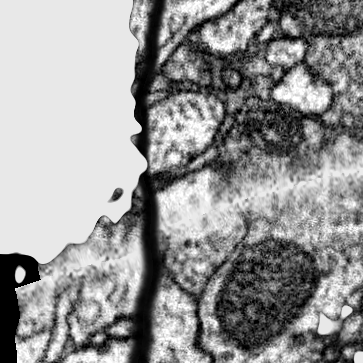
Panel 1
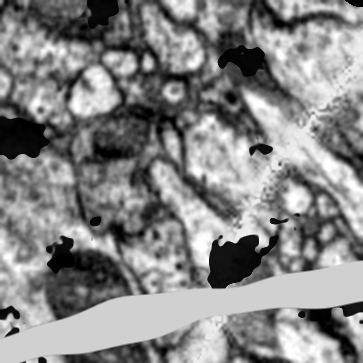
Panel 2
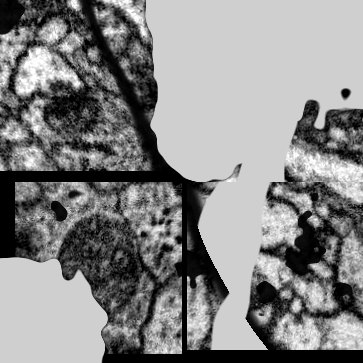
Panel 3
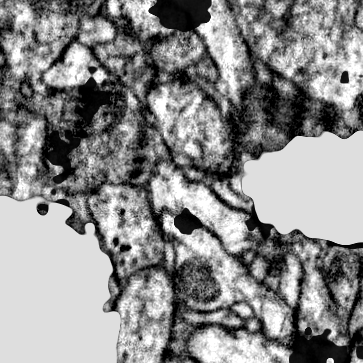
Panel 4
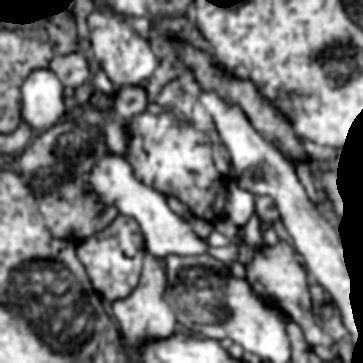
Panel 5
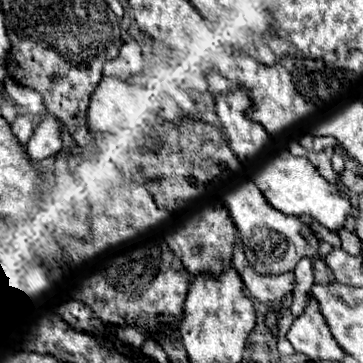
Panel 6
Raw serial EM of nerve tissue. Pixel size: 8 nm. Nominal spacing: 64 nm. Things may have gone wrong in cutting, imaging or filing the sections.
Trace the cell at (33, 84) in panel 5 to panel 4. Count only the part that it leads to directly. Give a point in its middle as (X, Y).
(78, 68)

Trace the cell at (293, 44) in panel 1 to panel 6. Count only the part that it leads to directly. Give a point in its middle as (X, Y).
(129, 60)

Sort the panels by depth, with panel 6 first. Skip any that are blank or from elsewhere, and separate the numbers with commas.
6, 3, 4, 1, 2, 5

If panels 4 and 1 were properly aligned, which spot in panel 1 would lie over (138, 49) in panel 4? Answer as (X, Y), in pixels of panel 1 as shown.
(238, 65)

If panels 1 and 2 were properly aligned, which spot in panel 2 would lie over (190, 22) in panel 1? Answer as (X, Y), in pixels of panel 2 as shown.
(215, 43)

